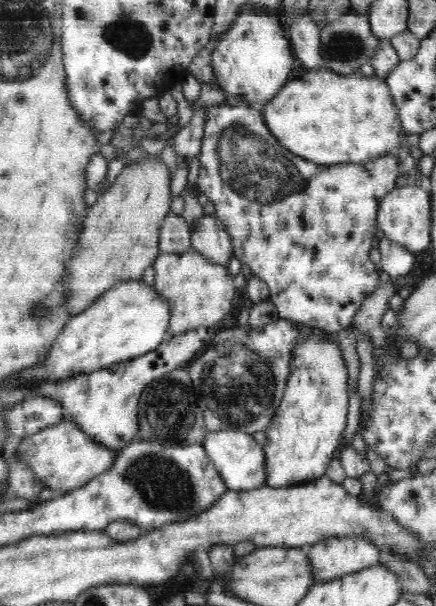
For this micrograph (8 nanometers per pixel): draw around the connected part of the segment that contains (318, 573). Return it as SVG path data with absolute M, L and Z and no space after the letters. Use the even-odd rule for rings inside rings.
M331 538L303 549L312 575L312 585L383 564L381 550L359 538Z

